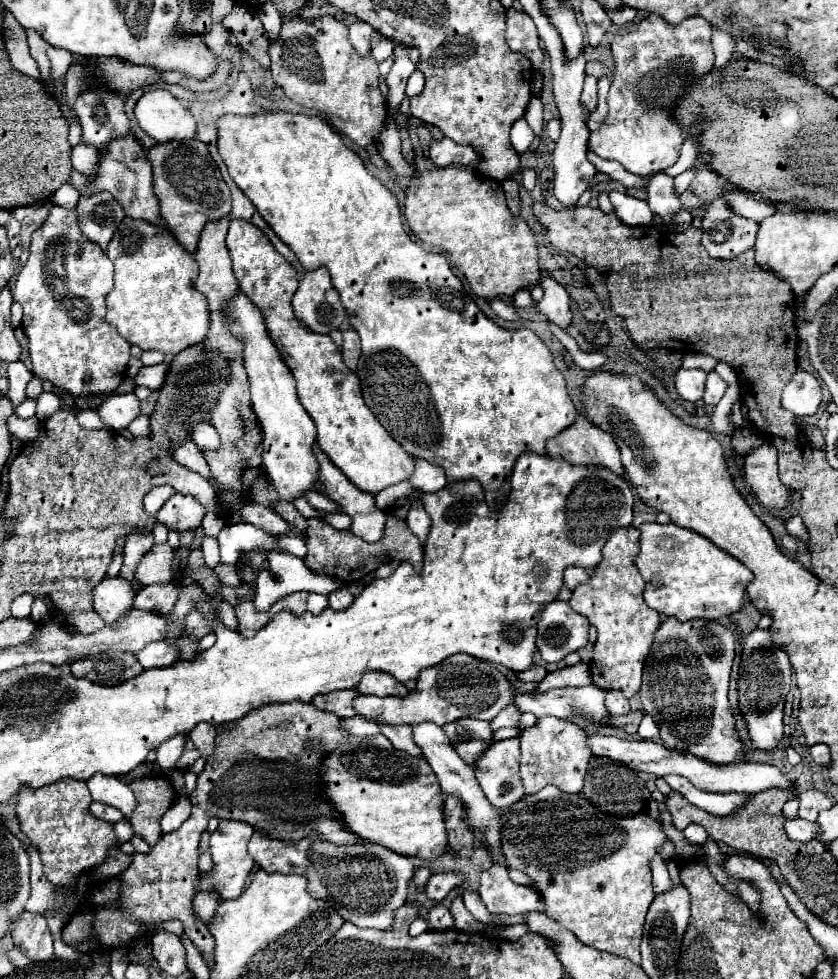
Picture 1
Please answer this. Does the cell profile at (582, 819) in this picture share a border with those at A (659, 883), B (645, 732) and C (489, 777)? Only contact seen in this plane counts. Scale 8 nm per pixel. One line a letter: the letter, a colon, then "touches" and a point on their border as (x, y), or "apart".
A: touches (651, 874)
B: apart
C: touches (515, 802)

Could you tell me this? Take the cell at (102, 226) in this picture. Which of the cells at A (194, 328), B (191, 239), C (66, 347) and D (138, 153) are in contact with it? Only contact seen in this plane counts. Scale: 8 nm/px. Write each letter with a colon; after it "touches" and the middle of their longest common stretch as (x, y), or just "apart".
A: touches (114, 233)
B: apart
C: touches (84, 236)
D: touches (111, 196)

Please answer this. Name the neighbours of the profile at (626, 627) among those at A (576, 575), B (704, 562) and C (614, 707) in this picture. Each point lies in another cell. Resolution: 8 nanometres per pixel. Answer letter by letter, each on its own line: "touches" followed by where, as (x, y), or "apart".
A: touches (584, 582)
B: touches (643, 577)
C: touches (620, 691)

